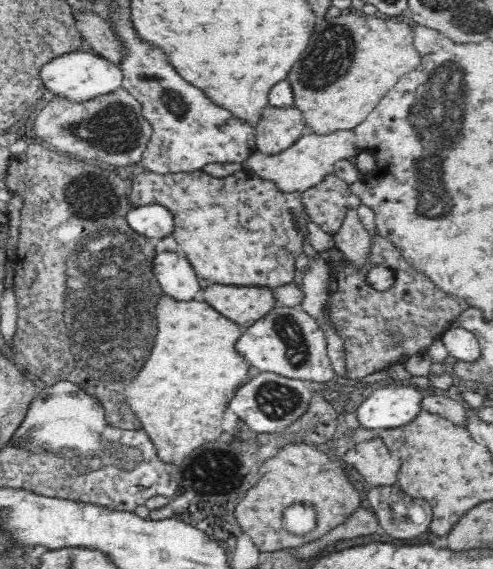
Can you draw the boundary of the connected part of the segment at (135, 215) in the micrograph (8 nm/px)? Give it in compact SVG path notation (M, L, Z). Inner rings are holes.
M152 204L132 207L127 214L127 224L137 236L157 241L173 232L174 217L164 206Z

